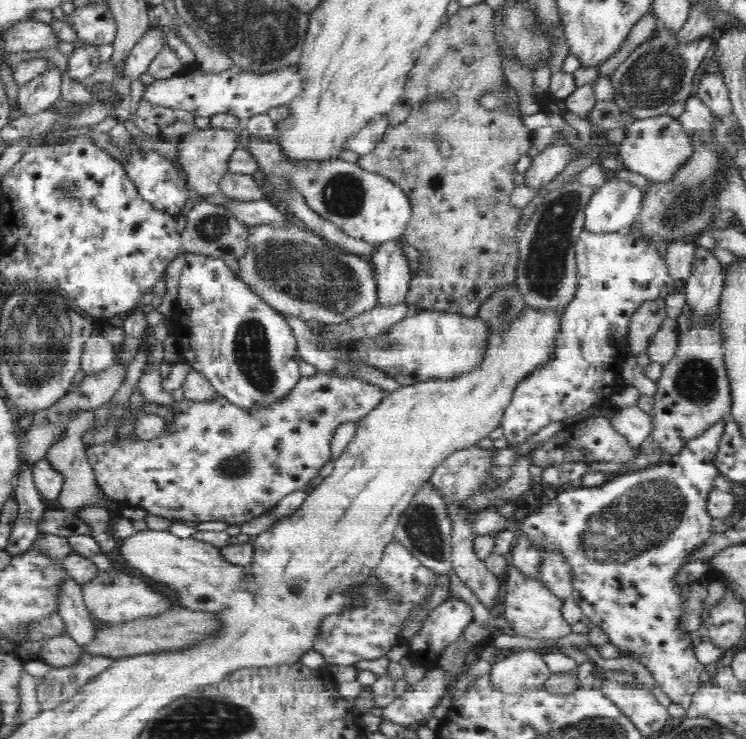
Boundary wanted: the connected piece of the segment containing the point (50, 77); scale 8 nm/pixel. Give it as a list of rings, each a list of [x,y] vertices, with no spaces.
[[[53,63],[43,74],[20,87],[17,104],[21,114],[32,116],[61,100],[62,72]]]

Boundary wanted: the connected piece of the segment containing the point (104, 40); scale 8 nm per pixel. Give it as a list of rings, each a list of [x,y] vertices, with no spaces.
[[[89,3],[83,7],[76,8],[72,15],[69,15],[68,24],[78,33],[79,41],[84,41],[86,46],[96,46],[97,48],[113,44],[117,23],[114,19],[110,7]]]

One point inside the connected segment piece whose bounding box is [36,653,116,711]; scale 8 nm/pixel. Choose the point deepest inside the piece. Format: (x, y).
(61, 683)

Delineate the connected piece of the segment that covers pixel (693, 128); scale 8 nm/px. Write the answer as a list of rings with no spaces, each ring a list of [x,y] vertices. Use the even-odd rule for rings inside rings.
[[[697,97],[687,98],[684,112],[678,120],[681,128],[690,135],[710,139],[710,128],[713,126],[713,112]]]

